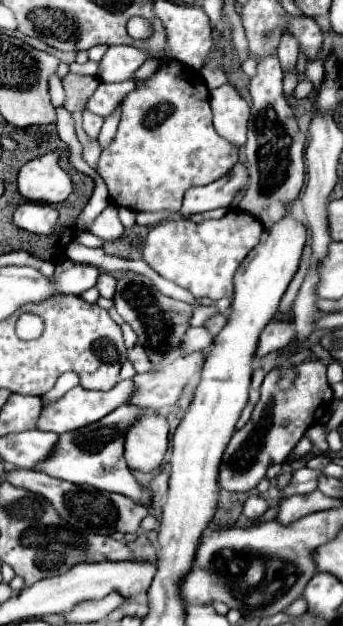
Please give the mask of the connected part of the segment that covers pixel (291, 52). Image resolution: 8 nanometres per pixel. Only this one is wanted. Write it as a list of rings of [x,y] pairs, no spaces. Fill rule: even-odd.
[[[283,36],[281,44],[279,44],[279,50],[277,50],[277,58],[281,62],[281,68],[283,68],[285,74],[295,72],[297,78],[301,78],[299,70],[297,70],[297,56],[299,56],[297,40],[293,36]]]

